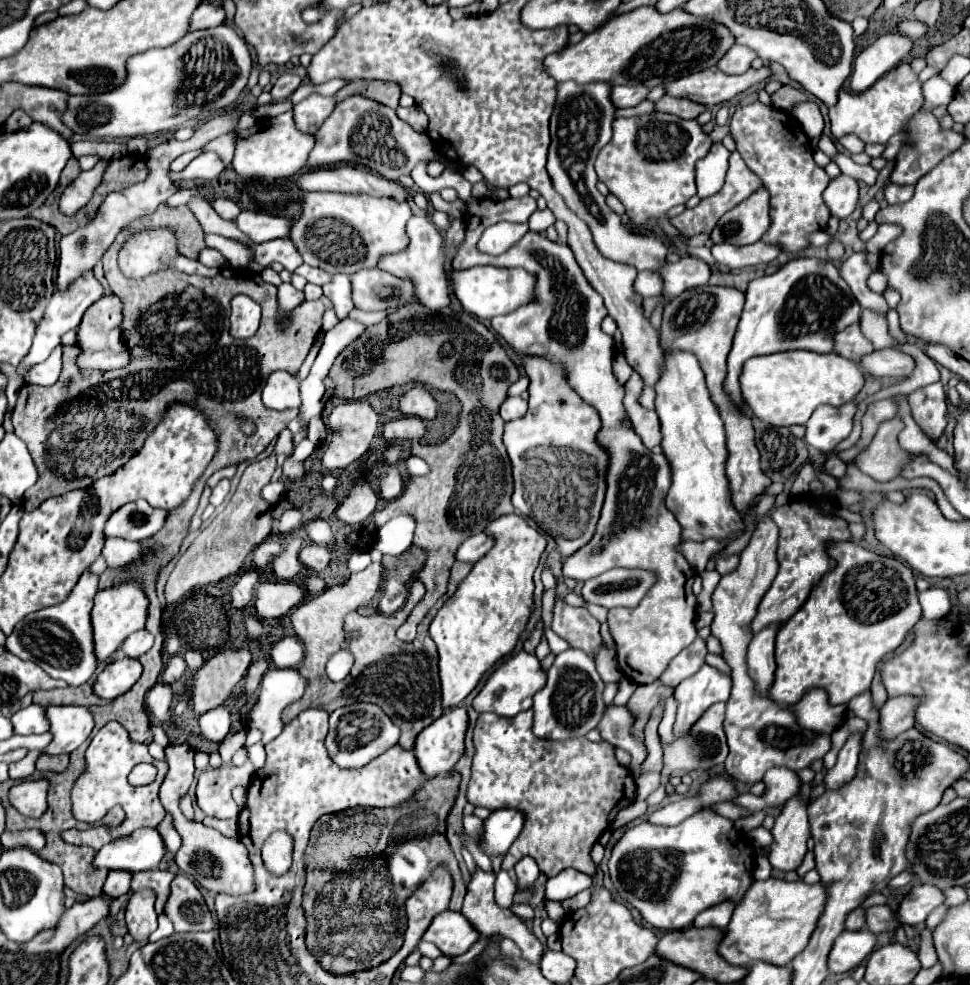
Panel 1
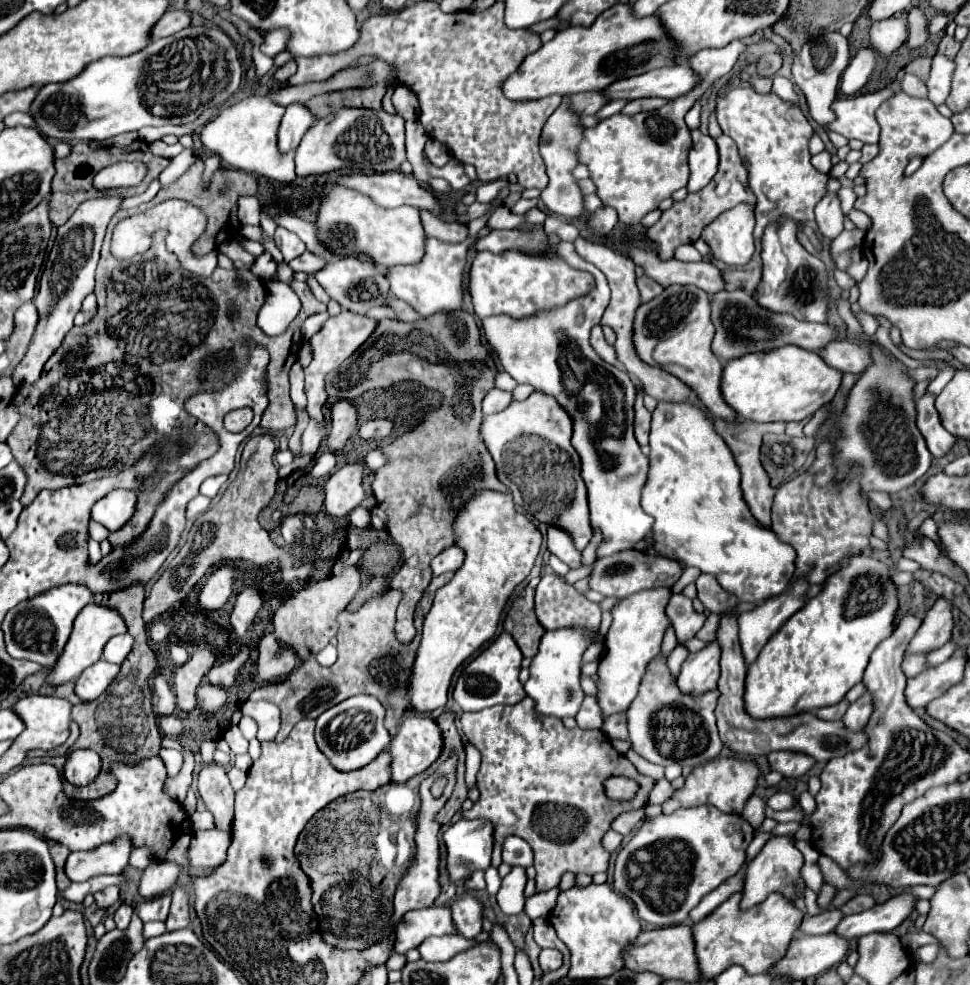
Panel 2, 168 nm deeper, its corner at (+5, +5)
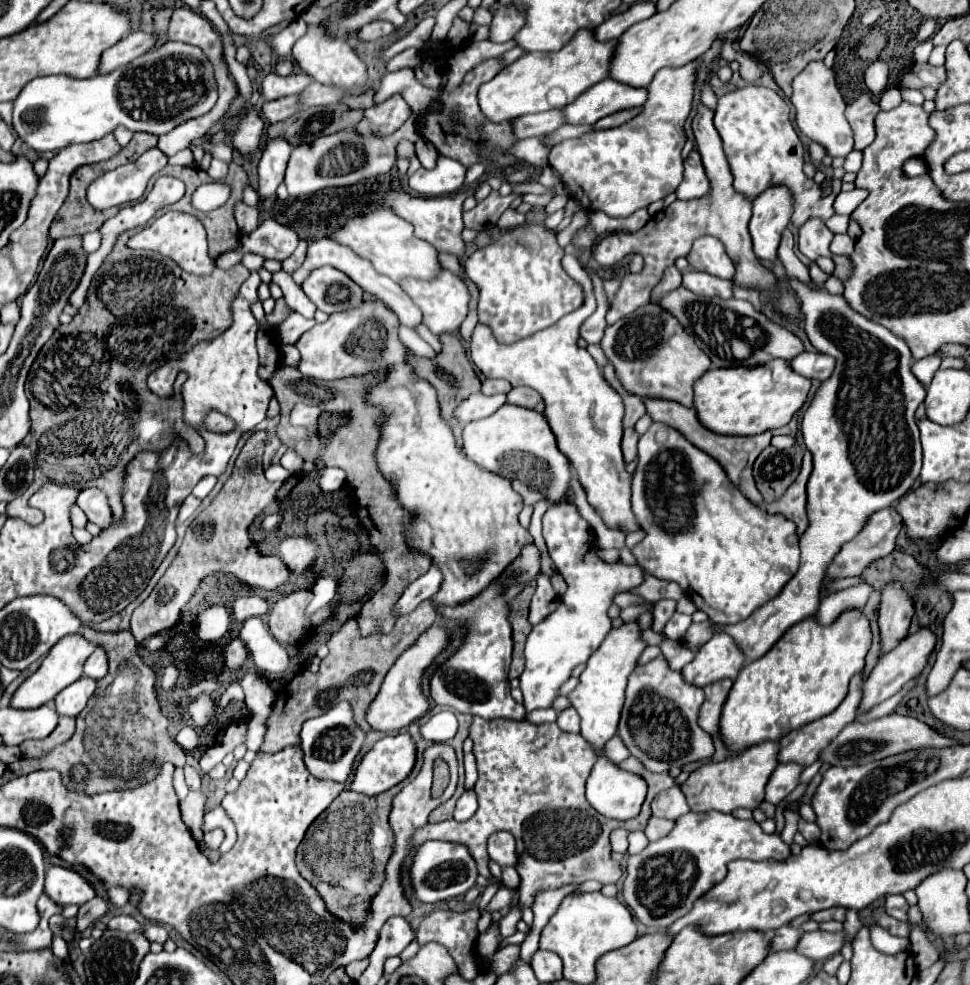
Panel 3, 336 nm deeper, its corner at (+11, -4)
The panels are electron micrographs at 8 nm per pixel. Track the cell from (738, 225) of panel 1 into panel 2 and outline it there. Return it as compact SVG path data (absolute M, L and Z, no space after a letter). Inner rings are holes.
M737 205L703 229L701 239L709 245L711 257L723 261L731 267L741 267L749 263L753 245L753 205Z

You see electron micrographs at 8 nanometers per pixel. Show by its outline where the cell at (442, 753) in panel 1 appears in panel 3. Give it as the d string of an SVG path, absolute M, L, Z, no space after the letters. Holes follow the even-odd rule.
M401 730L399 734L385 736L365 754L365 758L361 760L361 764L355 770L355 778L349 788L353 792L365 794L365 796L377 796L389 788L397 786L399 782L403 782L411 774L415 760L417 760L417 746L415 746L413 736L407 730Z

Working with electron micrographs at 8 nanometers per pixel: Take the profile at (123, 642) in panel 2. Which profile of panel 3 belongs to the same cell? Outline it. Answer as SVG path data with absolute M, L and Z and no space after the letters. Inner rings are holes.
M97 648L85 662L85 676L101 680L109 670L109 658L105 648Z

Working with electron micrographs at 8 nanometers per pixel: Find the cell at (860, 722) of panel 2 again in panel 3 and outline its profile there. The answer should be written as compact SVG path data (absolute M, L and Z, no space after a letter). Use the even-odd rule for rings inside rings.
M919 628L915 634L909 634L897 648L893 648L889 654L885 654L885 658L881 658L881 662L877 662L877 666L873 668L869 680L865 682L863 686L863 700L859 704L859 710L857 710L857 716L869 712L873 706L885 702L887 698L891 698L893 694L897 694L905 682L909 682L913 676L921 674L923 668L927 666L929 662L929 656L931 652L935 650L935 644L937 644L937 636L927 630L927 628Z

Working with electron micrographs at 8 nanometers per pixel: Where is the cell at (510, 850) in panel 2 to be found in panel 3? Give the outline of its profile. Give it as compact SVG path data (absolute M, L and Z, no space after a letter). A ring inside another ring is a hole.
M497 832L489 838L487 844L489 856L493 862L497 862L501 868L505 866L517 866L517 852L515 852L515 838L509 832Z

